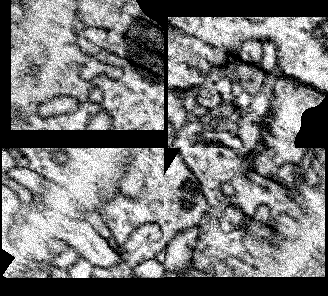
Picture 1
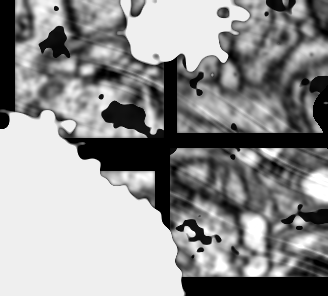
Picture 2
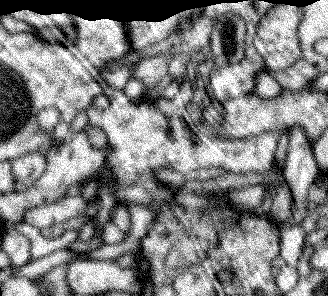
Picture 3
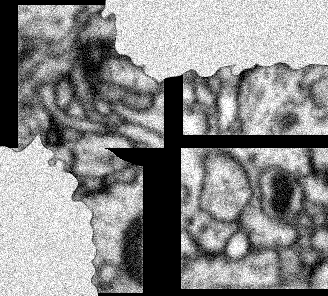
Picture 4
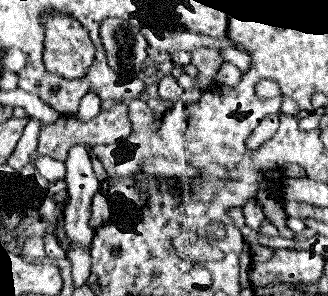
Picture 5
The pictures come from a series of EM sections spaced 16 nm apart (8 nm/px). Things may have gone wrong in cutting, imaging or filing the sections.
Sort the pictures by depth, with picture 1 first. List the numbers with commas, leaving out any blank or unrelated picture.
1, 5, 4, 3, 2

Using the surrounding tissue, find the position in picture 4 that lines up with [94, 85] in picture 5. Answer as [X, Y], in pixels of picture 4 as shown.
[244, 228]

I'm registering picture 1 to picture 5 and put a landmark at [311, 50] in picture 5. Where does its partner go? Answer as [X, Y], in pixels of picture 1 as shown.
[155, 103]

